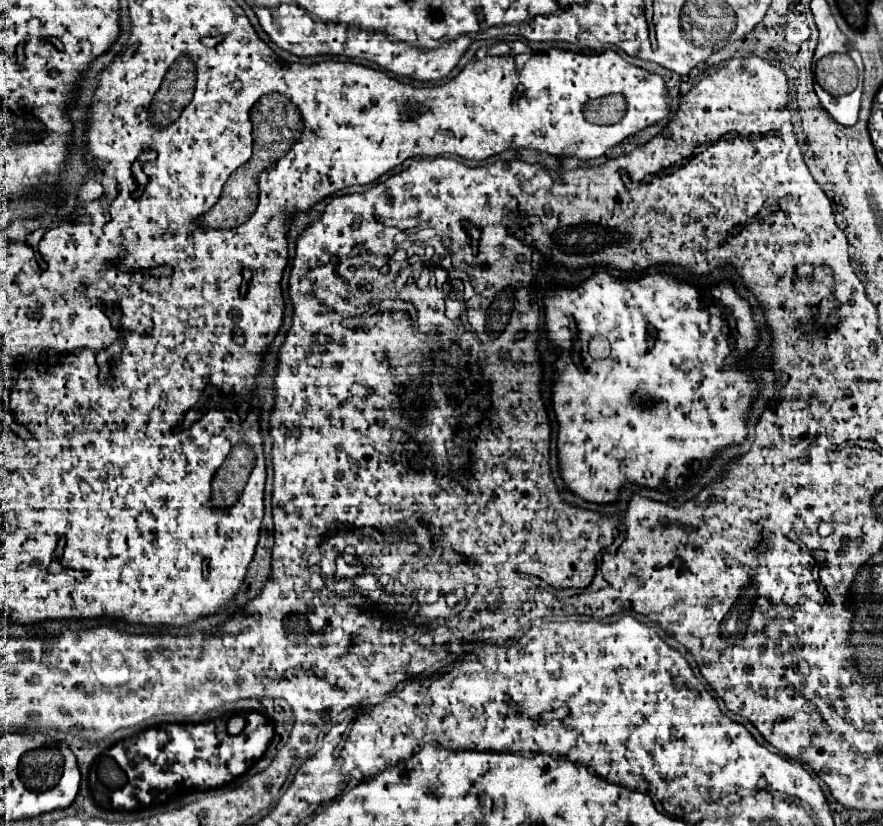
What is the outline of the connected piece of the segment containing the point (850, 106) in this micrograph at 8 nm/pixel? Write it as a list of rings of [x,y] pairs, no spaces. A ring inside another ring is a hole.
[[[815,83],[815,91],[817,91],[819,99],[821,99],[821,105],[833,115],[835,121],[839,121],[841,125],[855,125],[857,123],[859,101],[861,101],[861,87],[857,87],[855,91],[851,91],[847,95],[841,95],[841,97],[829,95],[817,83]]]

